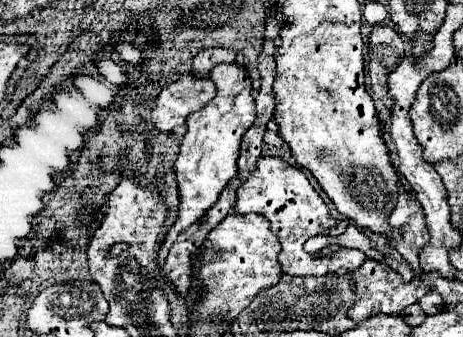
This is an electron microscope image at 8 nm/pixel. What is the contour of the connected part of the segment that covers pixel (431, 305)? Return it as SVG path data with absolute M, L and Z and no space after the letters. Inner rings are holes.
M430 290L426 296L422 296L418 304L422 306L422 310L424 310L426 314L438 314L440 310L444 310L444 308L446 308L444 298L442 298L436 290Z

